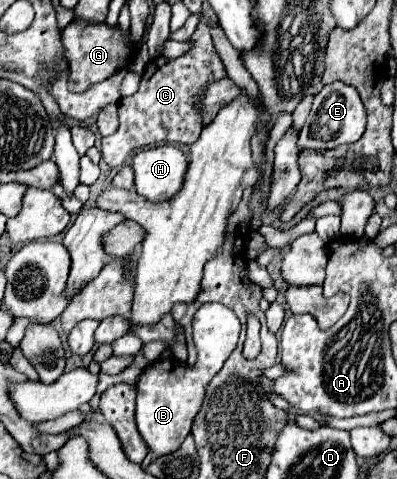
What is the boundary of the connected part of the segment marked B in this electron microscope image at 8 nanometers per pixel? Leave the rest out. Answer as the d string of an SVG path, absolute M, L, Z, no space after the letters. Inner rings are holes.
M205 304L205 306L201 306L197 310L195 318L193 318L193 338L195 338L195 346L197 346L197 362L195 362L195 366L187 366L187 364L181 364L177 360L155 360L141 374L141 378L137 382L137 412L135 412L135 420L137 420L137 430L139 430L141 438L145 440L147 448L155 456L171 454L187 438L187 434L191 432L191 422L193 422L197 410L201 408L205 386L207 386L209 378L213 378L213 374L217 374L217 368L223 366L223 360L229 358L229 354L237 346L239 330L241 330L239 318L235 316L235 312L231 308L227 308L223 304Z

